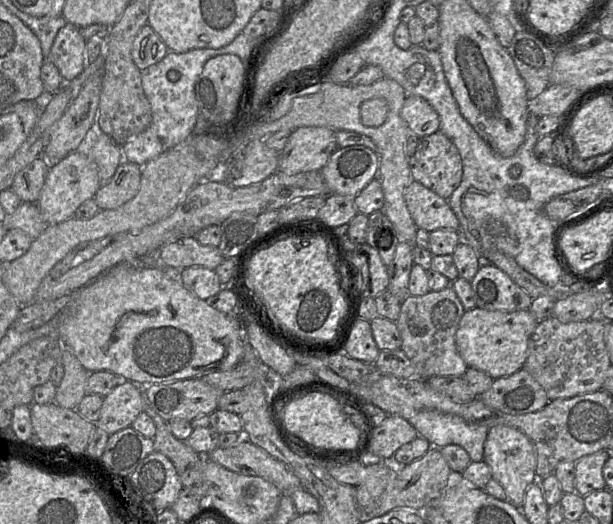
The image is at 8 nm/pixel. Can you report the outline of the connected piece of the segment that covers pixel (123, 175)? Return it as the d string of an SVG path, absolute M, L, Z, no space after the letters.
M123 161L111 180L96 192L94 200L99 209L116 209L134 198L139 191L141 173L141 166Z

